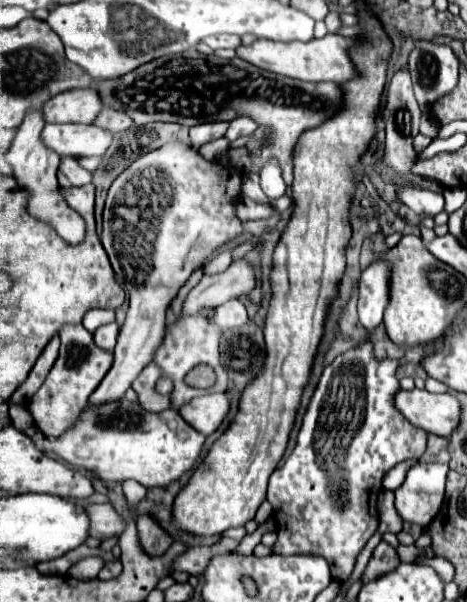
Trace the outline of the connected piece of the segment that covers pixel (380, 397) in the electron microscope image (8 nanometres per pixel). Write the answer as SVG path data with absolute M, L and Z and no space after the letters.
M366 340L366 344L358 350L352 350L352 352L344 352L340 354L330 366L324 368L322 372L322 378L318 382L318 388L304 412L304 420L302 420L302 426L298 430L298 440L296 440L296 446L292 450L292 454L284 460L284 466L274 470L274 474L270 476L270 484L268 484L268 500L274 508L274 520L276 520L276 530L278 530L278 540L274 544L274 554L318 554L322 558L326 558L330 562L330 570L332 570L332 578L336 582L344 582L352 570L354 570L354 564L356 564L356 556L358 552L364 548L364 544L370 540L370 536L376 532L378 528L378 514L376 514L376 498L378 498L378 492L382 490L382 478L384 474L394 468L398 462L402 460L408 460L408 458L420 458L426 450L426 442L428 442L428 432L412 426L404 416L400 416L400 410L396 410L396 394L400 390L400 384L398 384L398 378L396 378L396 368L398 364L390 358L376 358L374 356L374 346L370 340Z

